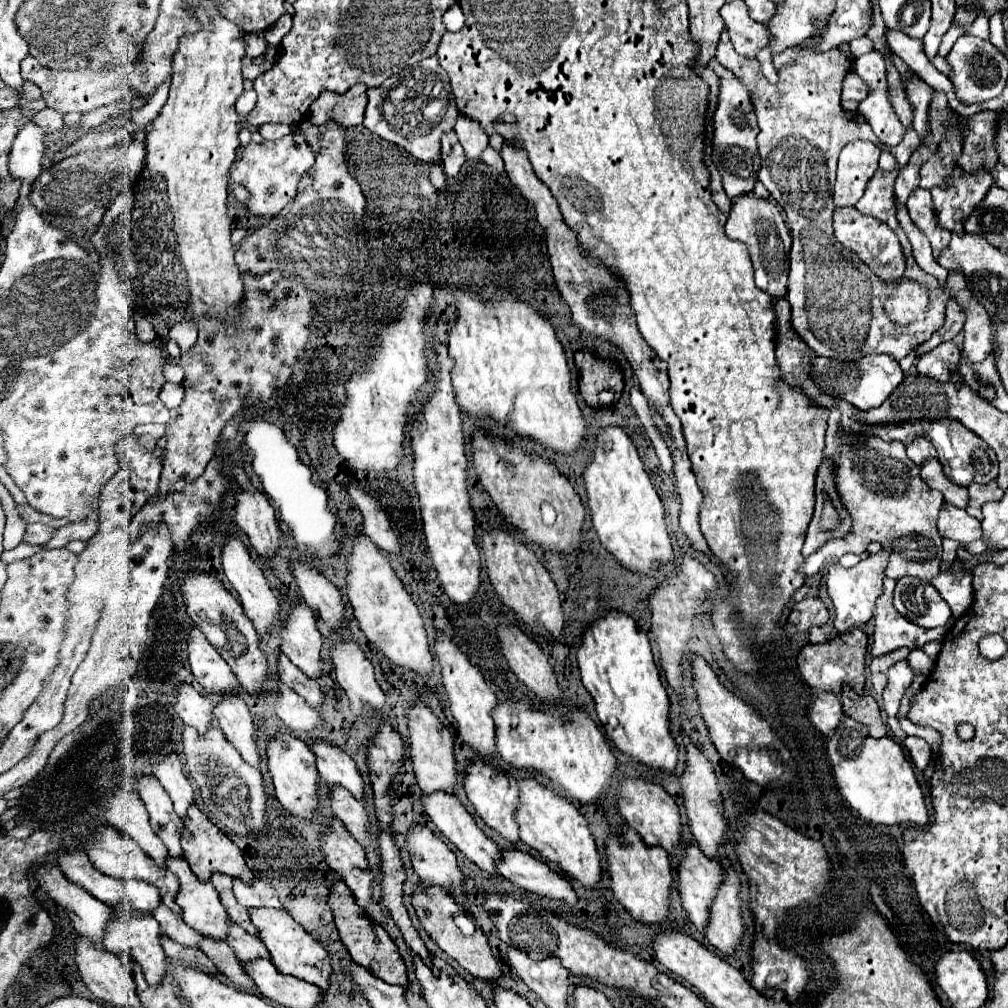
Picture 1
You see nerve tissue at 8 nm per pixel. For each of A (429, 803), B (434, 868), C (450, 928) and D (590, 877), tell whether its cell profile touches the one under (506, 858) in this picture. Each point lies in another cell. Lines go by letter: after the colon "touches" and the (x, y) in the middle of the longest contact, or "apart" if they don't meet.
A: touches (496, 861)
B: apart
C: apart
D: touches (551, 865)

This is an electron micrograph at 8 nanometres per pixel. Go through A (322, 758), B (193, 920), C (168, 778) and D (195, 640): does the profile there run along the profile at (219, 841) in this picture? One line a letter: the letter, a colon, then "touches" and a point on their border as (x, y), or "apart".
A: apart
B: touches (192, 871)
C: touches (187, 810)
D: apart

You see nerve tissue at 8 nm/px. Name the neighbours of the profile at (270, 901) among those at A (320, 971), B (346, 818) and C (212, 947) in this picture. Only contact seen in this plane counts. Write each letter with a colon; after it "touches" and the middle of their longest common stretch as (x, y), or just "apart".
A: touches (266, 907)
B: apart
C: apart

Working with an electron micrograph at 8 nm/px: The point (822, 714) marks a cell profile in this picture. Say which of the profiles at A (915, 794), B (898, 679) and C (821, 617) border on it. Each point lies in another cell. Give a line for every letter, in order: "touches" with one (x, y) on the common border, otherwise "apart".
A: touches (836, 727)
B: apart
C: apart

